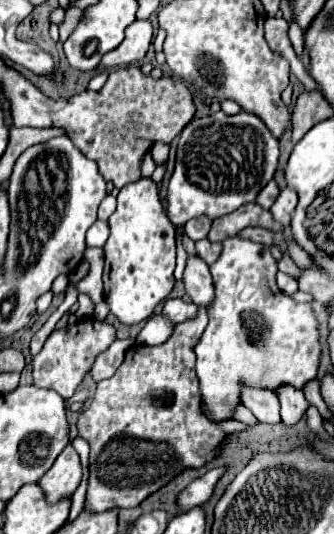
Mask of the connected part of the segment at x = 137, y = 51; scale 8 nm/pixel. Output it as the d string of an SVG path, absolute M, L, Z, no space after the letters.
M135 20L125 30L125 40L117 46L117 50L111 50L109 54L105 54L105 58L101 58L101 66L97 66L97 70L125 68L125 66L141 62L149 50L151 40L153 40L151 22Z

